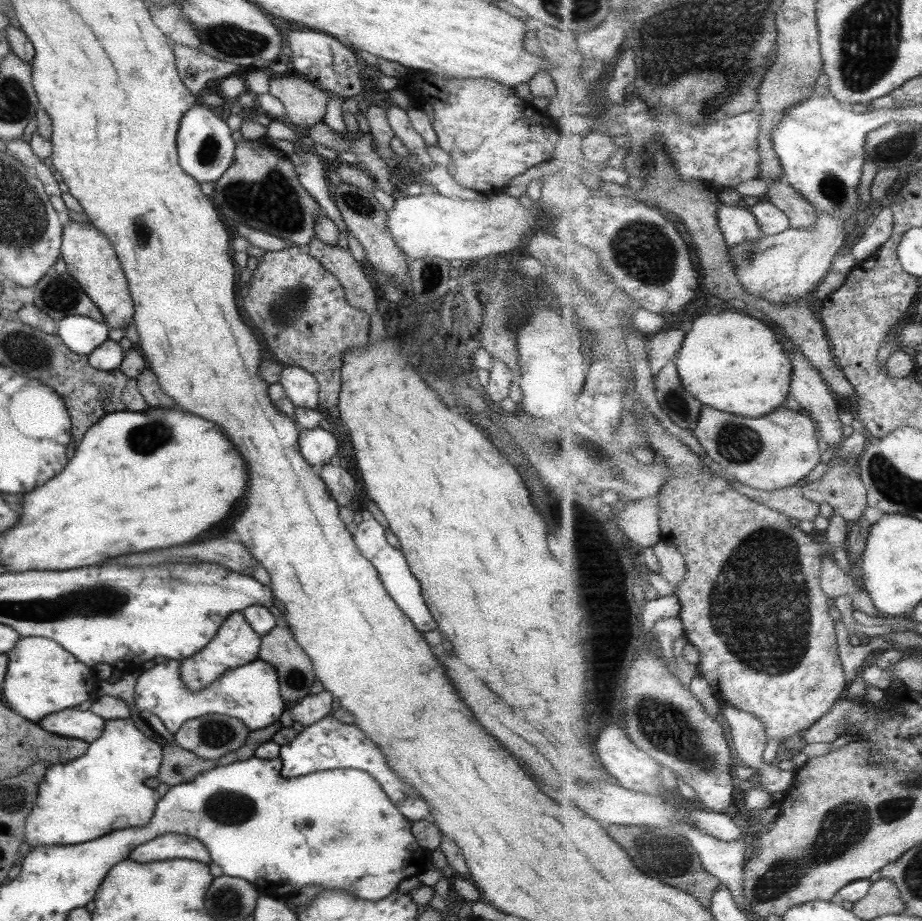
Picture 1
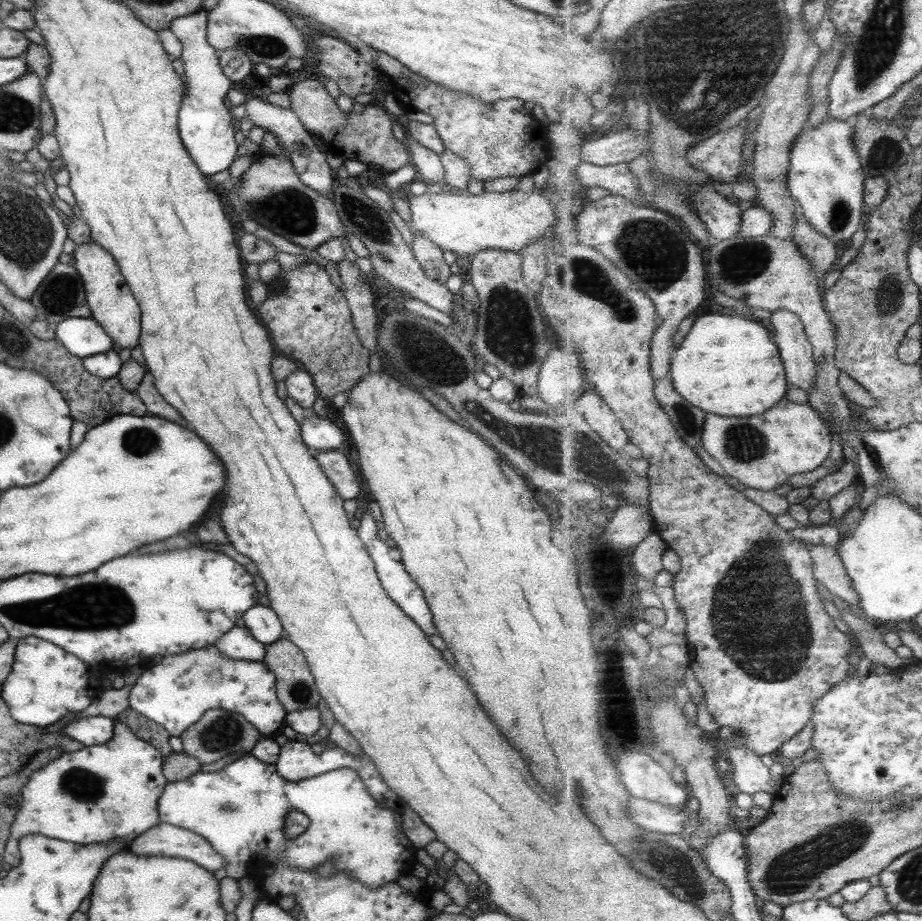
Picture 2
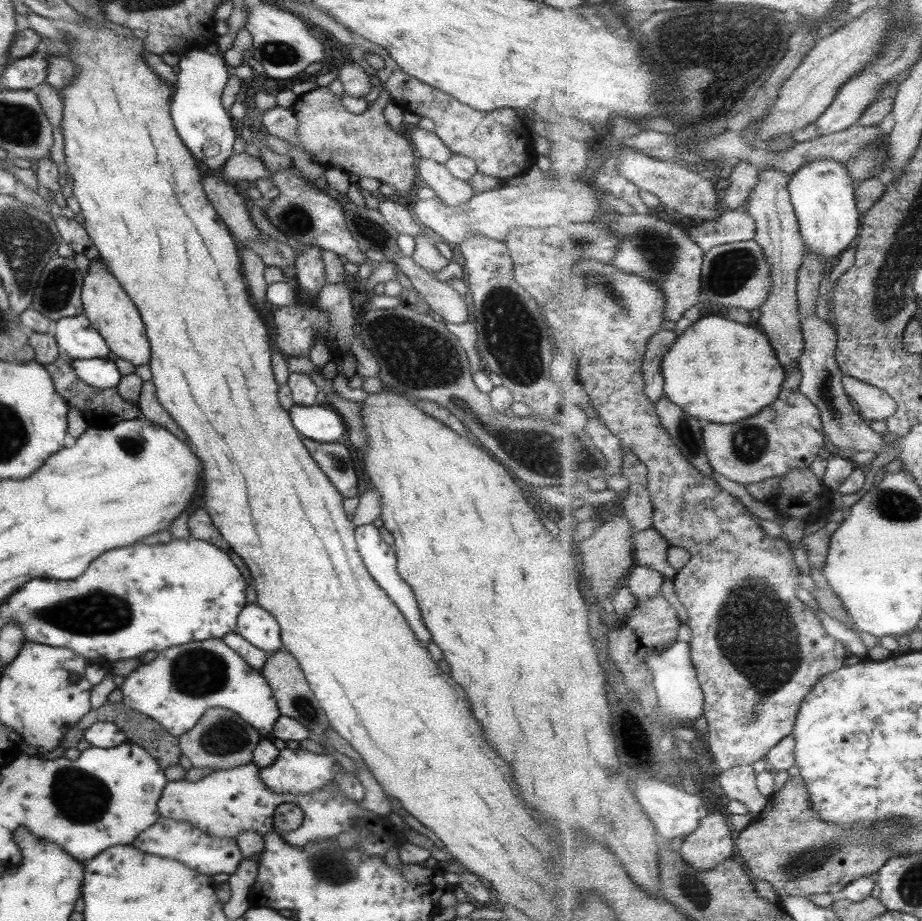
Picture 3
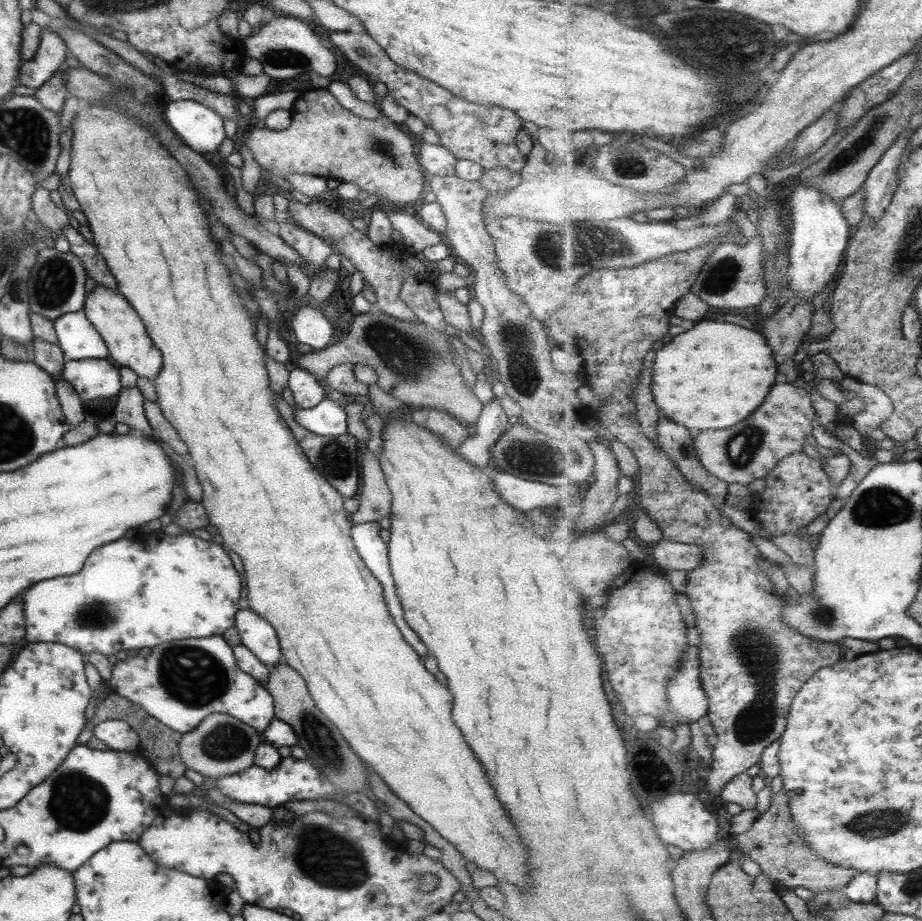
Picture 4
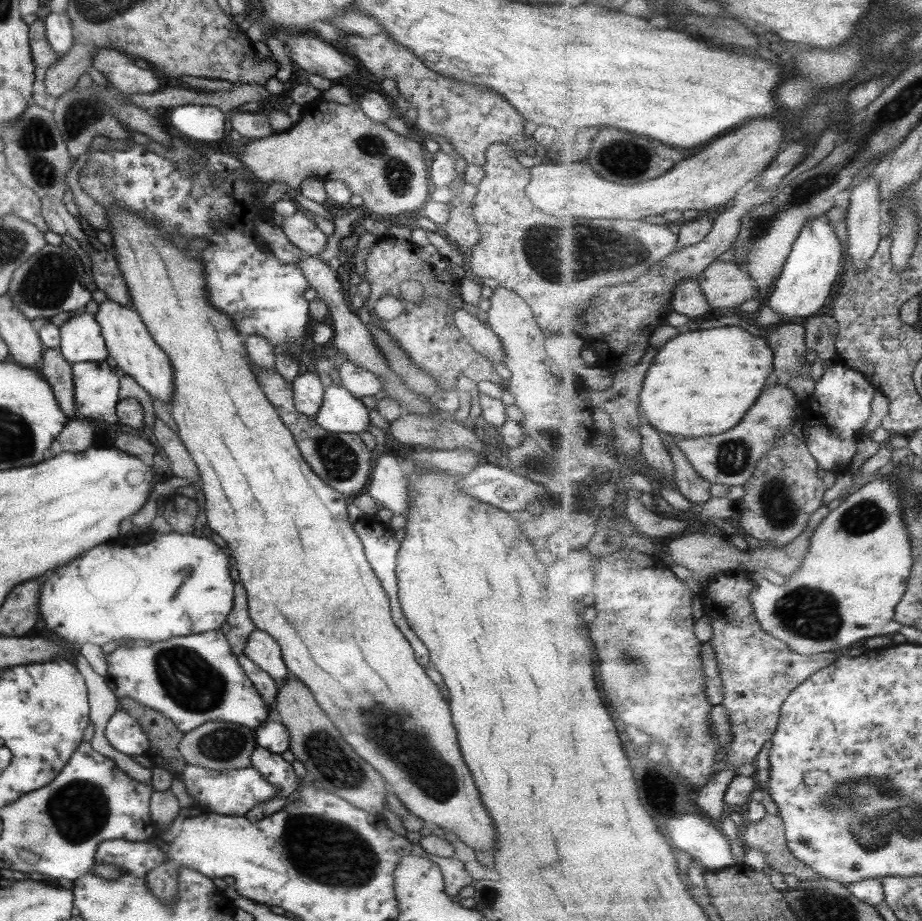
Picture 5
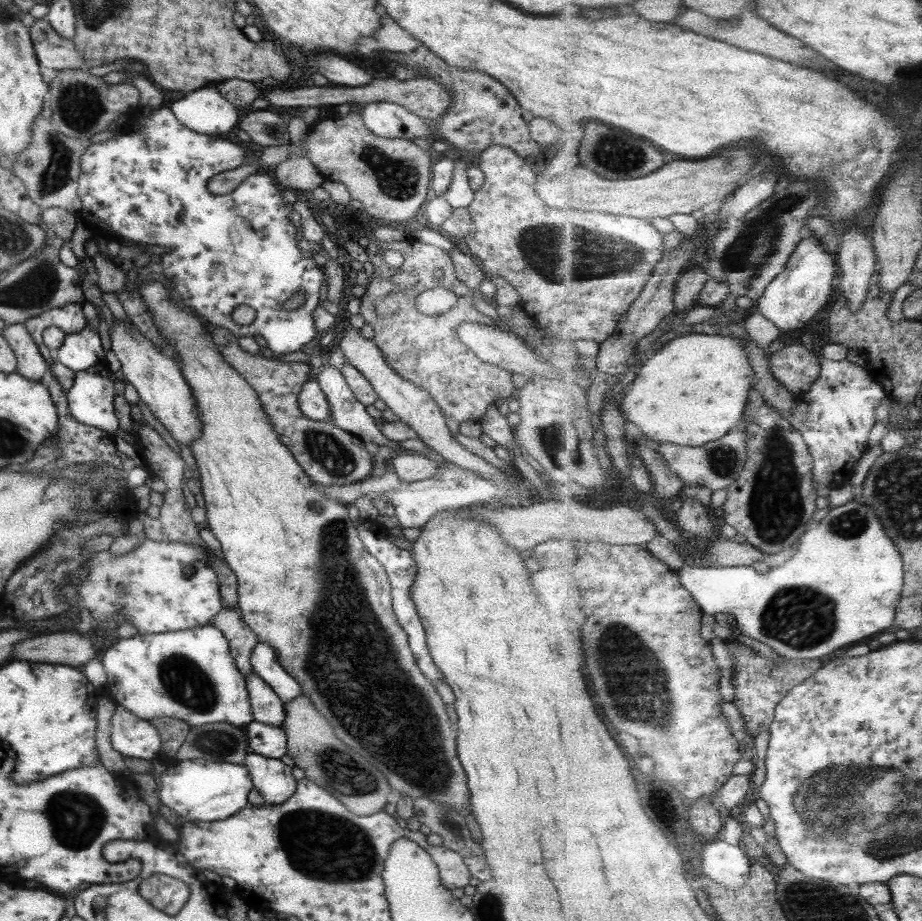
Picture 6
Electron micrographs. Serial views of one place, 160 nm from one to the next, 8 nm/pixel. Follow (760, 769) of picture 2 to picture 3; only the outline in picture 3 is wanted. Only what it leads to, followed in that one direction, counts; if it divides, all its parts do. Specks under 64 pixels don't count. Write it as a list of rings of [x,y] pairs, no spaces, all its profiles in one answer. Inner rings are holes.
[[[735,766],[727,772],[718,774],[718,781],[729,800],[743,803],[752,816],[763,812],[769,797],[763,796],[757,788],[757,772],[753,766]]]

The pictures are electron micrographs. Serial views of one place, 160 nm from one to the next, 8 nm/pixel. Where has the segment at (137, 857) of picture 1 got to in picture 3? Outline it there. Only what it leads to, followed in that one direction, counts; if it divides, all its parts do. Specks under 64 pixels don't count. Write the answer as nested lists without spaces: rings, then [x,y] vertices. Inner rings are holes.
[[[161,816],[149,828],[142,830],[130,842],[130,845],[143,853],[173,858],[177,862],[183,862],[185,866],[196,870],[199,874],[210,877],[213,874],[221,874],[221,872],[230,875],[242,860],[241,853],[232,838],[215,838],[201,832],[188,822],[171,820]]]

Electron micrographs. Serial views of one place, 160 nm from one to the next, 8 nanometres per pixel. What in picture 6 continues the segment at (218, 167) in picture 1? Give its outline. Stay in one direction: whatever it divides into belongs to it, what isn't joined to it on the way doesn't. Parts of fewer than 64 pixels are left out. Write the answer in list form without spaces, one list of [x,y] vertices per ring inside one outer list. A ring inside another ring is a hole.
[[[215,84],[186,93],[168,108],[185,128],[199,134],[225,134],[239,120],[237,108],[217,92]]]

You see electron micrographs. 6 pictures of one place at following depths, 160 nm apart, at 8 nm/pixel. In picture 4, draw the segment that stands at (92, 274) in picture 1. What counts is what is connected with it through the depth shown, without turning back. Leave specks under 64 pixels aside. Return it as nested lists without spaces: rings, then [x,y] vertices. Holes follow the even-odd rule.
[[[96,284],[87,294],[82,309],[87,320],[104,340],[108,360],[118,367],[129,368],[137,376],[144,376],[153,381],[162,365],[161,353],[147,336],[144,324],[123,295]]]

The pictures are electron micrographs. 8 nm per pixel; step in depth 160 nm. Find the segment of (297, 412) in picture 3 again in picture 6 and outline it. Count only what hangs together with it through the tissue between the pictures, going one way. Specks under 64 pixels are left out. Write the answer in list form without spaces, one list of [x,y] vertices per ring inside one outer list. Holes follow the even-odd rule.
[[[328,365],[318,373],[312,373],[329,405],[330,420],[341,430],[354,435],[362,443],[385,445],[381,426],[371,418],[366,406],[361,404],[344,381],[339,369]]]

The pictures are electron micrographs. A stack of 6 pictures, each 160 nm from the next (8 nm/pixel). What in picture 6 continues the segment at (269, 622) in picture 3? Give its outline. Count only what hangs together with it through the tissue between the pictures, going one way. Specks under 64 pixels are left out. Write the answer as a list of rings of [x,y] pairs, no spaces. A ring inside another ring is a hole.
[[[259,642],[255,648],[251,650],[250,664],[252,672],[260,676],[269,688],[277,694],[277,698],[283,704],[287,703],[293,698],[302,695],[297,681],[291,678],[284,670],[277,664],[273,650],[269,645],[263,645]]]

